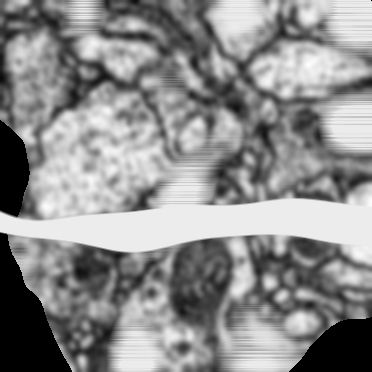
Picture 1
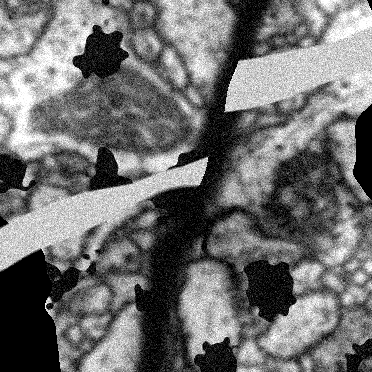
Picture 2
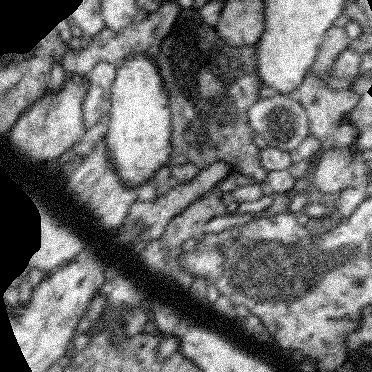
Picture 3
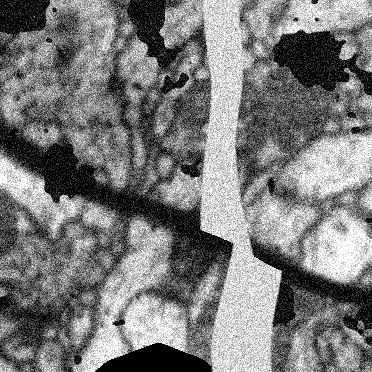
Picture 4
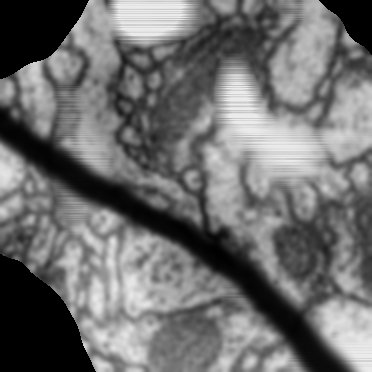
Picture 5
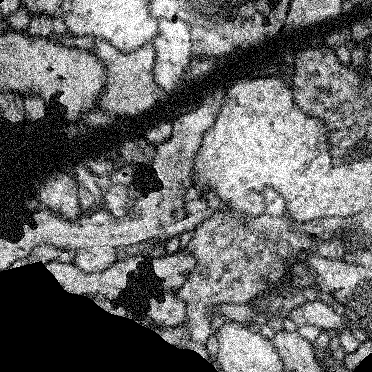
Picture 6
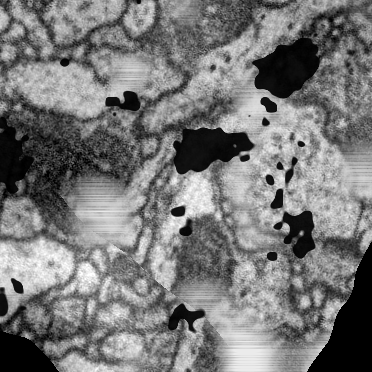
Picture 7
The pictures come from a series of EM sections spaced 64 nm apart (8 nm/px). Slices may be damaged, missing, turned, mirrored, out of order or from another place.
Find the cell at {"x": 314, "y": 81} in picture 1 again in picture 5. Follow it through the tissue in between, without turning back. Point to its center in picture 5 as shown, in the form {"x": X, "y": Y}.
{"x": 303, "y": 58}

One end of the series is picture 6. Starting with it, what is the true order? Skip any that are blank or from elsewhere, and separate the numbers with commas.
6, 5, 4, 7, 2, 3, 1

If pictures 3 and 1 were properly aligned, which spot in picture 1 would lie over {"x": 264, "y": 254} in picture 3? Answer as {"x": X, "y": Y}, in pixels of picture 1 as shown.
{"x": 217, "y": 265}

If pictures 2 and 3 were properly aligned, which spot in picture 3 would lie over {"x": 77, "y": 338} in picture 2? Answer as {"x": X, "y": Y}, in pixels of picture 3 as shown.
{"x": 354, "y": 22}

